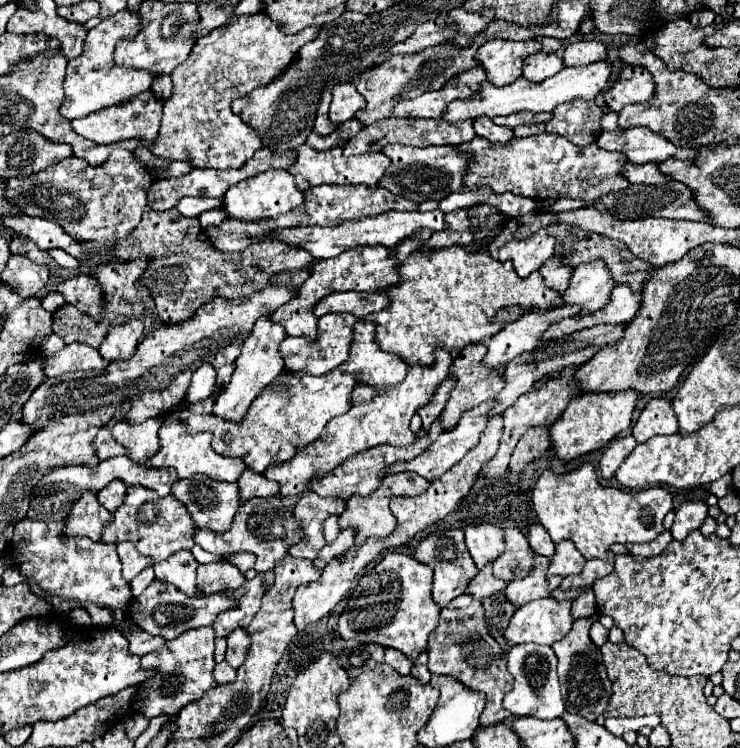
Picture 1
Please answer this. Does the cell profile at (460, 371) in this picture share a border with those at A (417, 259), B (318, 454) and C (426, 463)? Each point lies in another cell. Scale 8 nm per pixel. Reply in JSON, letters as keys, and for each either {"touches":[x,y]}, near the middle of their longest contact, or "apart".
{"A":{"touches":[470,343]},"B":{"touches":[451,365]},"C":{"touches":[465,411]}}

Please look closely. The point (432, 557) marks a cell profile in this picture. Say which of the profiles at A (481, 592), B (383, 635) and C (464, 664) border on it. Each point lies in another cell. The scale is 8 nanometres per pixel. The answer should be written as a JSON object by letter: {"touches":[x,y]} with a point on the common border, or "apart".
{"A":{"touches":[470,581]},"B":{"touches":[431,579]},"C":{"touches":[453,599]}}

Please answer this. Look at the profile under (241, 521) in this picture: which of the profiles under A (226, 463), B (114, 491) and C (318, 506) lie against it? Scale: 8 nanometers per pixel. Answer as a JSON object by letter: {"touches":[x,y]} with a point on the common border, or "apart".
{"A":"apart","B":"apart","C":{"touches":[300,527]}}

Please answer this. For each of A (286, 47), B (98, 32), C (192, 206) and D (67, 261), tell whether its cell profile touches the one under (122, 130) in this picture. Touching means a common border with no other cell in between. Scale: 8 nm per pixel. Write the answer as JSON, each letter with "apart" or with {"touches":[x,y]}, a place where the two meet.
{"A":{"touches":[160,122]},"B":{"touches":[110,106]},"C":"apart","D":"apart"}

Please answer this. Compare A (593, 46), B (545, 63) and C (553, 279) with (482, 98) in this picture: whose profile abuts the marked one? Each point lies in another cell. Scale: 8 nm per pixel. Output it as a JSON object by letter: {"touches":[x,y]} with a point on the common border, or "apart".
{"A":{"touches":[586,64]},"B":{"touches":[543,79]},"C":"apart"}

